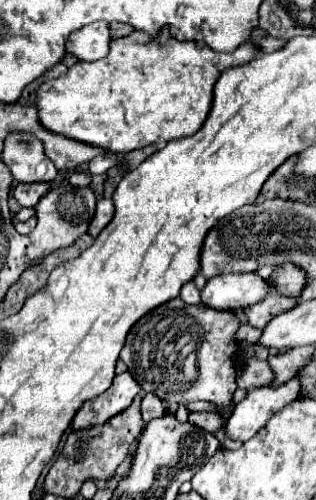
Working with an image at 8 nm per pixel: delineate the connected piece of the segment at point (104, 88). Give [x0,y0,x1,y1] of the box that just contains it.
[36,28,260,154]

